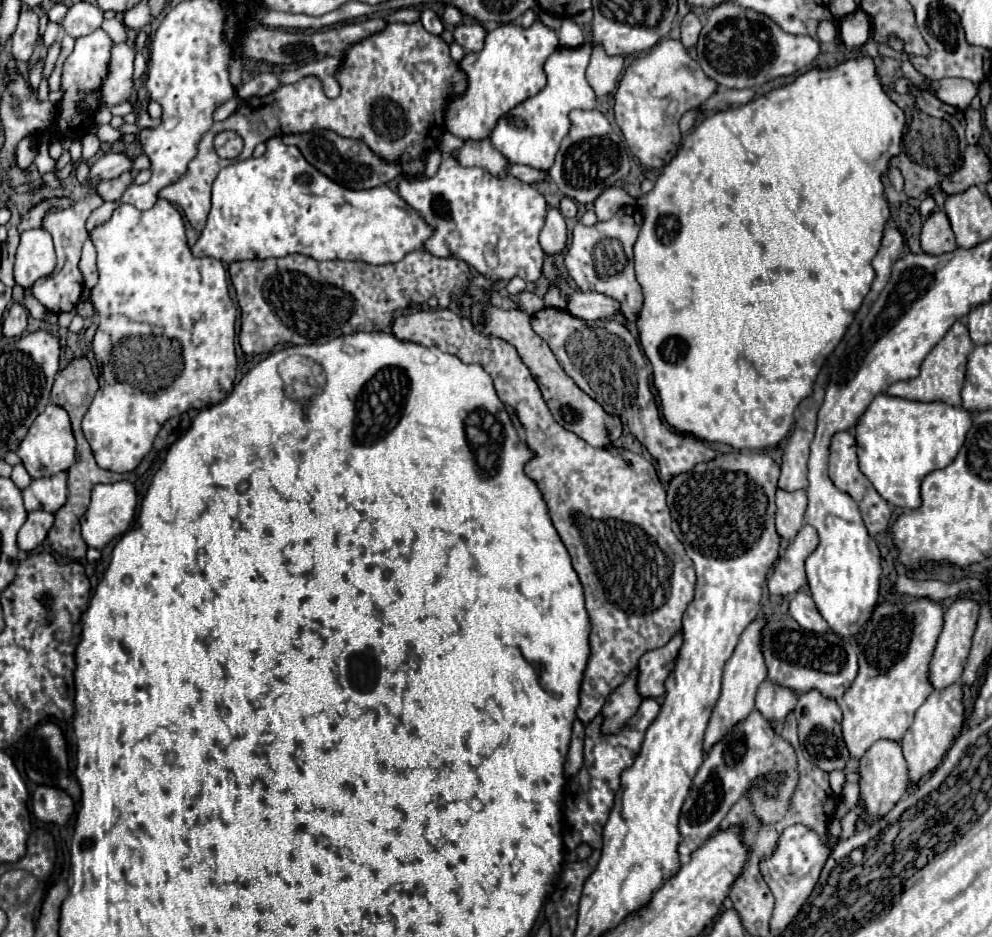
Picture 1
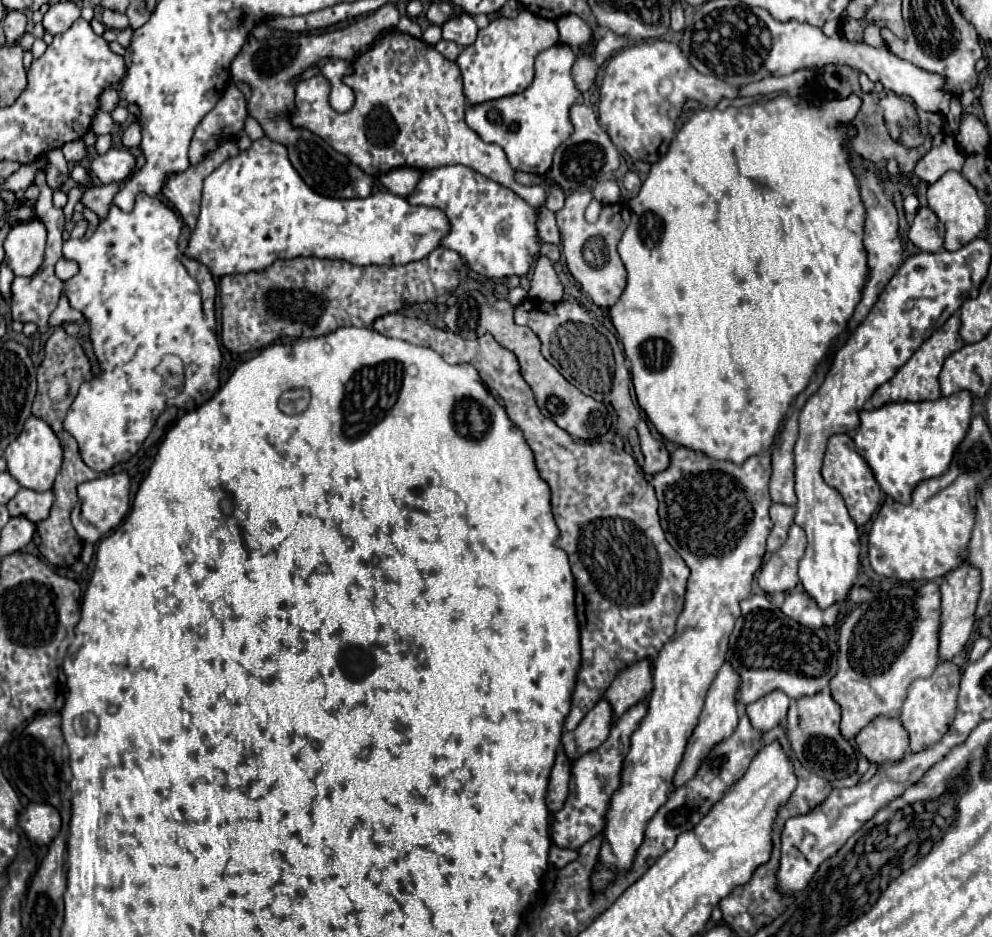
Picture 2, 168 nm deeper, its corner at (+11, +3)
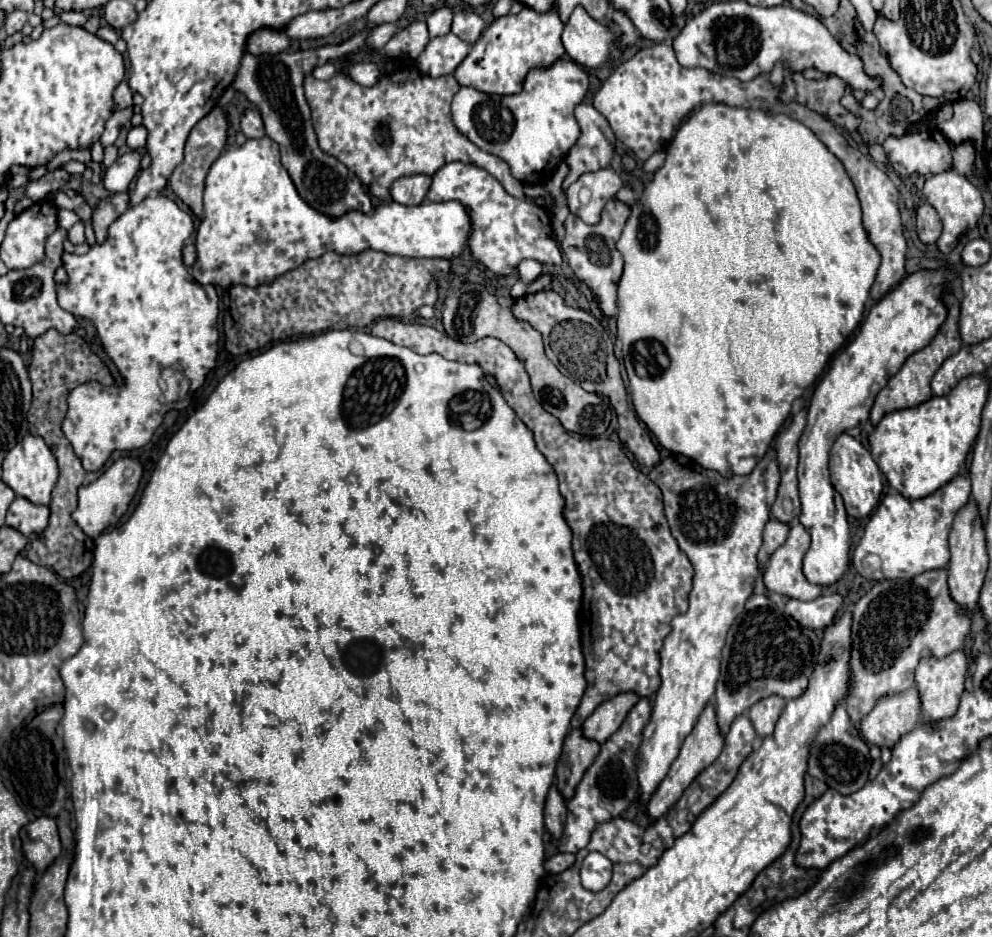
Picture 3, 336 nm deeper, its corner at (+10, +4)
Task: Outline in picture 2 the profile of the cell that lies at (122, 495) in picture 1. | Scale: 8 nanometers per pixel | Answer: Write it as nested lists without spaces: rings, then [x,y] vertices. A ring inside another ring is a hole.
[[[114,473],[114,475],[106,475],[106,477],[98,477],[94,481],[86,481],[78,487],[78,499],[80,499],[80,515],[84,521],[72,521],[78,537],[84,543],[98,543],[108,531],[112,531],[114,527],[120,525],[120,521],[124,519],[124,515],[130,509],[130,499],[128,499],[128,491],[130,491],[130,479],[126,473]]]

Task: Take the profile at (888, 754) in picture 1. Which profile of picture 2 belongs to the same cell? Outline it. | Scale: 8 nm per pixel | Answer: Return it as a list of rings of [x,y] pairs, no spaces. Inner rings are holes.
[[[878,717],[870,725],[866,725],[856,737],[858,753],[882,767],[888,761],[902,761],[908,753],[908,733],[900,725],[900,721]]]

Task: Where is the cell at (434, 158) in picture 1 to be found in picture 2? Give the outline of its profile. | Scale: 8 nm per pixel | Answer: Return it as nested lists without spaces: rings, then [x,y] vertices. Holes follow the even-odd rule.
[[[262,137],[204,179],[200,217],[184,253],[208,265],[216,277],[262,271],[276,259],[294,257],[342,259],[352,265],[406,265],[424,259],[446,233],[448,219],[440,209],[414,207],[390,191],[364,199],[334,199],[308,189],[292,167],[286,147]]]

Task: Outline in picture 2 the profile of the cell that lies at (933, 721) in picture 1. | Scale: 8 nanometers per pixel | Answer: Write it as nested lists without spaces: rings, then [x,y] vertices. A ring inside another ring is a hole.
[[[940,663],[934,673],[926,679],[916,679],[910,689],[908,697],[900,711],[900,723],[908,731],[910,737],[910,751],[920,753],[930,743],[938,743],[944,733],[948,731],[954,713],[956,713],[956,697],[958,697],[958,685],[960,685],[960,669],[954,663]]]

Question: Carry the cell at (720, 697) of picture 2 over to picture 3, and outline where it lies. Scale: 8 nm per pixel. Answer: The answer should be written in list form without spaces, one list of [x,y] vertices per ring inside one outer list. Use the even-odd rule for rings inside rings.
[[[709,704],[709,706],[701,712],[701,716],[699,716],[699,720],[697,720],[697,724],[695,724],[695,728],[693,728],[693,732],[685,738],[685,742],[683,742],[683,746],[681,746],[681,752],[679,752],[679,756],[675,758],[675,762],[671,764],[667,776],[665,776],[663,782],[657,786],[657,790],[651,794],[651,798],[649,798],[647,806],[645,806],[647,816],[649,816],[651,820],[659,820],[659,818],[681,798],[681,794],[683,794],[685,788],[695,780],[695,776],[697,776],[701,770],[705,770],[713,760],[717,760],[717,756],[721,754],[721,748],[723,748],[723,736],[719,734],[719,726],[717,726],[717,720],[715,720],[715,706]]]

